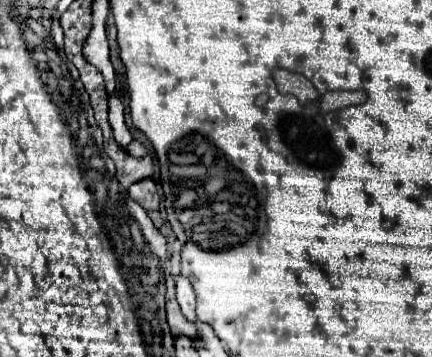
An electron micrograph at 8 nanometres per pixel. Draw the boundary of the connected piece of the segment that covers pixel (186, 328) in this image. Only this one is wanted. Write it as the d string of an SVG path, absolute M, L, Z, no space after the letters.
M167 274L167 322L169 322L169 328L171 328L173 336L185 334L189 338L197 338L195 324L185 320L185 316L181 314L181 308L177 306L177 300L175 300L175 278L171 274Z

